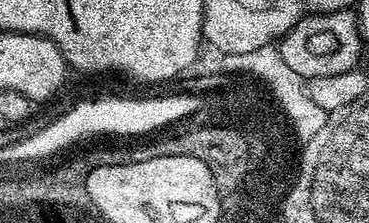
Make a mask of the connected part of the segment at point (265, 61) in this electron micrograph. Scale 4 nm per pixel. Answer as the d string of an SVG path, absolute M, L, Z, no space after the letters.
M268 44L251 52L224 54L219 61L223 73L245 74L262 83L265 88L262 94L266 94L266 98L278 106L278 114L282 114L282 122L286 122L286 130L290 130L290 140L295 149L305 146L326 123L328 112L312 100L306 91L306 80L288 67L275 45Z

